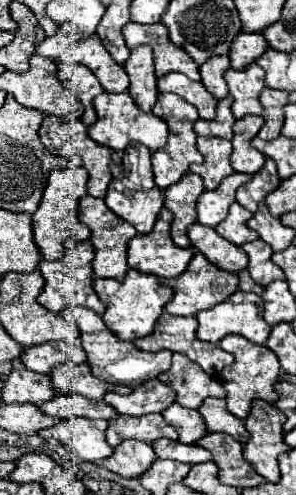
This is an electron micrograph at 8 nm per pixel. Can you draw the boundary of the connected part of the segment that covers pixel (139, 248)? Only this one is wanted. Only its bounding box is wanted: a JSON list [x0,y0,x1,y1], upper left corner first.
[129,208,195,278]

